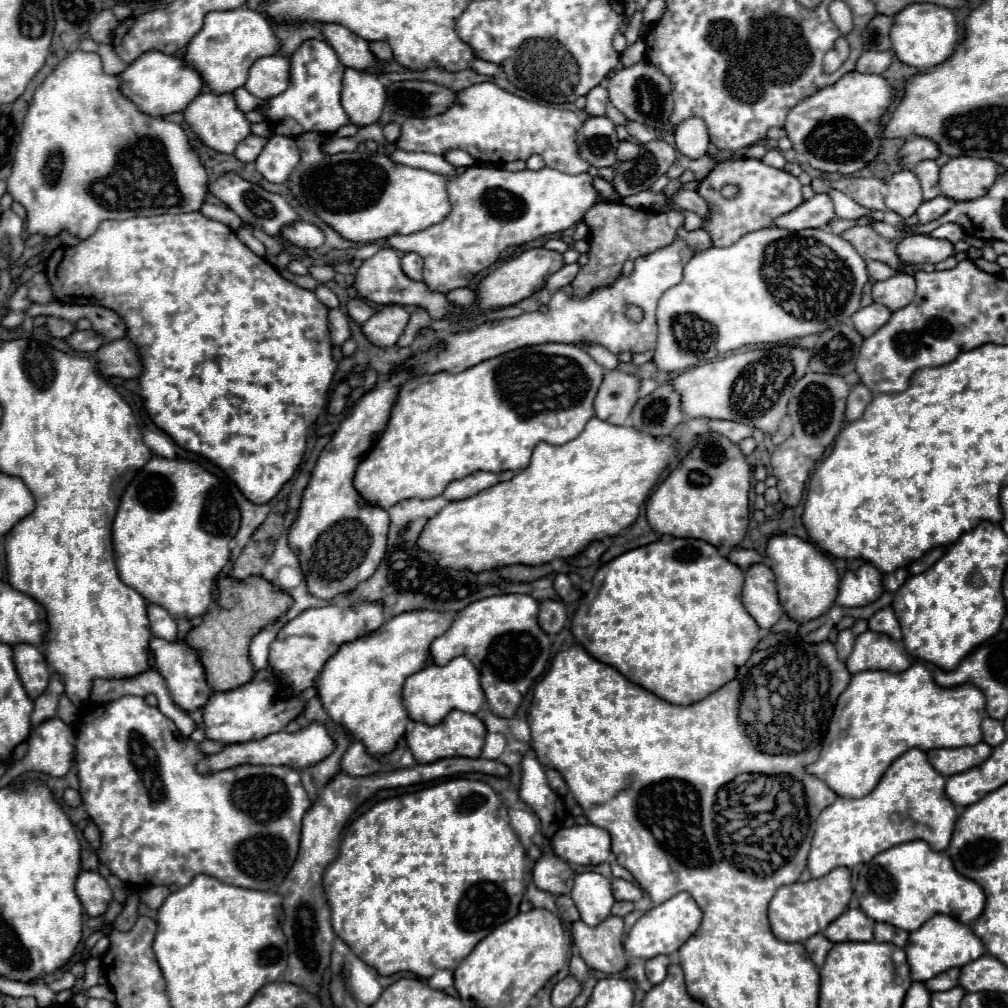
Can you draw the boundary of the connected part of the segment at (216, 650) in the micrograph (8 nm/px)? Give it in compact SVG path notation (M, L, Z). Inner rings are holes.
M250 576L246 580L232 580L224 578L218 582L218 606L212 612L206 612L200 626L194 626L186 634L186 644L200 652L200 662L206 670L206 680L212 690L224 692L244 686L254 678L254 668L248 658L248 648L252 638L266 628L268 624L276 622L282 614L288 612L292 606L290 594L278 590L268 580L260 576ZM230 594L234 596L230 602Z

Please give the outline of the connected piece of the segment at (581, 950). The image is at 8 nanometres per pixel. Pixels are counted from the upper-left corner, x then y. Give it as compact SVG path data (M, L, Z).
M608 916L608 920L600 922L596 928L586 926L582 920L572 926L572 938L578 946L578 954L588 968L604 974L616 974L628 968L622 934L624 922L618 916Z

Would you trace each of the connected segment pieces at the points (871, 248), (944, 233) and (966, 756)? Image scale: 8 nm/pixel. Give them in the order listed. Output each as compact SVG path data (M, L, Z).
M854 226L840 236L848 240L864 260L880 260L890 264L892 268L900 268L902 264L894 252L896 242L878 236L870 226Z
M944 224L944 226L936 228L930 236L938 238L938 240L948 240L948 242L956 244L956 242L960 242L964 238L964 230L956 228L956 224Z
M980 742L976 746L962 746L962 748L938 748L938 750L928 752L928 762L944 778L950 778L958 772L980 766L990 756L990 752L992 752L992 748L984 742Z

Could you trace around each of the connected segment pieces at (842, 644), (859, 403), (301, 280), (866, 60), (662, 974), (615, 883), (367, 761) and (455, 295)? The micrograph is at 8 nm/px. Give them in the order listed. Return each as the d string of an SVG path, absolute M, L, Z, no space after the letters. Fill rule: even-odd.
M842 630L838 634L838 642L836 642L836 650L838 650L838 660L840 662L844 662L850 656L852 644L854 644L854 634L850 630Z
M856 384L846 398L846 414L844 414L846 422L858 420L870 400L872 400L872 392L868 392L868 388L864 388L864 384Z
M278 270L284 278L288 278L290 282L294 282L294 284L298 284L298 286L302 286L302 288L308 288L308 290L316 290L316 286L318 286L318 282L310 276L310 274L306 274L306 276L294 276L294 274L290 274L288 270Z
M892 50L888 52L864 52L856 60L856 70L864 74L882 74L890 66Z
M668 956L650 958L645 964L646 981L640 984L643 991L649 991L653 984L660 984L668 974L668 966L670 966L670 958Z
M621 878L612 880L612 892L616 900L628 900L628 902L638 902L642 898L642 889L634 881Z
M354 740L348 746L348 750L344 752L344 756L340 760L340 770L348 776L370 776L370 774L378 772L380 768L382 768L382 764L376 758L368 756L362 742L358 742L358 740Z
M456 288L446 296L448 300L452 300L452 304L460 304L464 308L472 308L472 304L476 304L476 290L472 288Z

